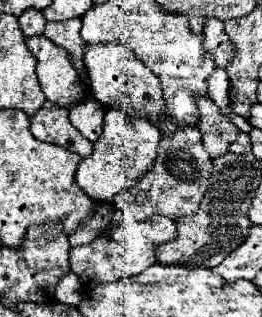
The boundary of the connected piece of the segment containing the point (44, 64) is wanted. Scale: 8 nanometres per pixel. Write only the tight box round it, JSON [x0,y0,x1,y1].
[26,35,92,109]

